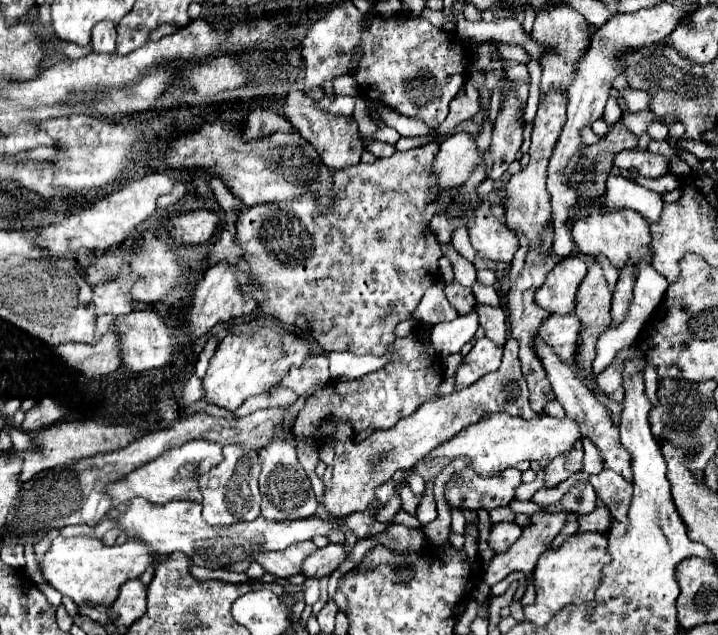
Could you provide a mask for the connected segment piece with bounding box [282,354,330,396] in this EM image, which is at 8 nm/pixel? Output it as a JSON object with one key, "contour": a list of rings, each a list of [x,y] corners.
{"contour":[[[318,354],[318,356],[308,356],[304,360],[304,366],[292,366],[288,376],[282,380],[282,384],[290,390],[294,390],[298,396],[308,392],[316,382],[328,382],[330,372],[328,372],[328,358]]]}

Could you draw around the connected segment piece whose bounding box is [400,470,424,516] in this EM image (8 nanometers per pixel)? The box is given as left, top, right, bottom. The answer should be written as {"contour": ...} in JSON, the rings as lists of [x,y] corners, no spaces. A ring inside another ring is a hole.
{"contour":[[[412,470],[410,472],[404,472],[402,474],[402,488],[400,488],[400,496],[402,496],[402,508],[404,508],[404,512],[408,512],[410,516],[416,516],[416,508],[418,508],[418,504],[422,502],[422,494],[414,494],[412,490],[410,490],[410,486],[408,486],[408,476],[412,474]]]}

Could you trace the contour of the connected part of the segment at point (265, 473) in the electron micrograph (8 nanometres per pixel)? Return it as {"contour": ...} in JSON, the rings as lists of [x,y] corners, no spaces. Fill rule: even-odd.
{"contour":[[[292,438],[274,440],[258,452],[262,460],[260,470],[260,492],[262,492],[262,516],[268,520],[294,520],[308,518],[316,512],[316,496],[310,486],[310,480],[296,458]]]}

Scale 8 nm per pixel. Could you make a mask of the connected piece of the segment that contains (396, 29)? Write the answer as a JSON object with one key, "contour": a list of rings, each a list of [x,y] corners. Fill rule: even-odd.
{"contour":[[[352,2],[340,4],[326,18],[312,24],[302,42],[302,56],[306,64],[304,82],[310,90],[322,88],[328,80],[342,74],[350,74],[366,98],[380,100],[404,116],[420,118],[428,128],[438,128],[448,116],[450,100],[462,88],[468,66],[466,44],[460,36],[448,34],[422,18],[370,16],[370,12],[360,12]],[[358,50],[360,60],[354,66],[352,60]]]}

